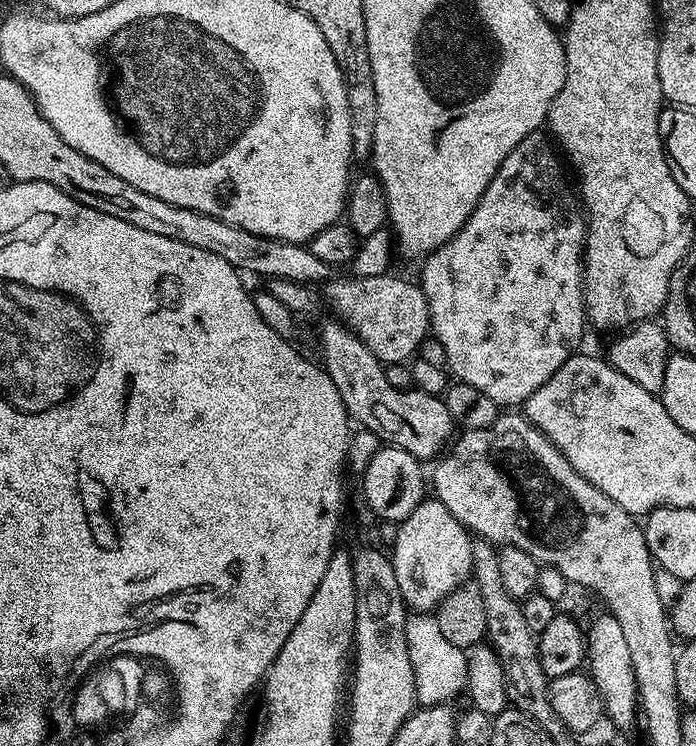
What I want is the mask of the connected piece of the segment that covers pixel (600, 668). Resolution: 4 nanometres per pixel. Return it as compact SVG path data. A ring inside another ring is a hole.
M604 610L586 628L586 672L596 683L598 694L604 703L604 716L616 728L632 728L638 724L640 695L634 678L634 662L630 662L630 649L626 646L626 634L618 626L618 618Z

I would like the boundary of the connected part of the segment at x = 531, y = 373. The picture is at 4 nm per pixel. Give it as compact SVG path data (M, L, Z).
M543 131L532 132L506 158L500 163L498 174L486 186L478 206L470 214L470 218L462 226L454 238L450 238L441 248L434 250L428 256L423 257L424 269L420 272L418 283L424 291L424 297L428 303L428 323L431 335L436 336L444 356L448 359L446 368L459 383L474 386L474 390L482 390L486 398L494 398L494 402L501 406L507 404L523 405L526 400L543 383L550 381L551 376L567 359L578 352L580 343L584 340L584 324L586 328L586 313L584 311L584 238L586 235L586 216L582 211L581 201L577 193L568 185L564 172L560 169L561 157L556 157L557 149L553 141Z

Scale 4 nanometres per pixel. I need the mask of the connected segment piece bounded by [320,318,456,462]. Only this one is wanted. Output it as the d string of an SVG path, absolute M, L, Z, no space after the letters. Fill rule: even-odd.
M328 318L320 328L320 352L324 355L322 367L330 374L330 382L338 386L338 394L342 394L342 402L351 421L357 421L382 439L380 441L383 443L406 450L421 462L441 455L456 430L455 422L441 397L420 392L415 386L394 390L394 386L386 382L385 365L380 363L370 346L362 343L335 318Z

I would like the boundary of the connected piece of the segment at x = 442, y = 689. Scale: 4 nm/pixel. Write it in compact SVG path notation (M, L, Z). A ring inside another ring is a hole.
M411 613L407 617L405 624L405 638L415 676L416 701L421 707L449 703L454 700L454 696L463 693L463 690L467 687L468 679L467 653L465 649L454 646L452 642L447 641L443 637L435 615L429 613Z

